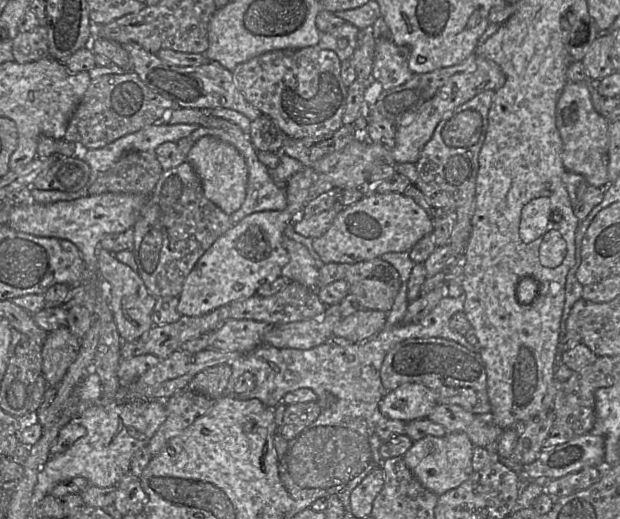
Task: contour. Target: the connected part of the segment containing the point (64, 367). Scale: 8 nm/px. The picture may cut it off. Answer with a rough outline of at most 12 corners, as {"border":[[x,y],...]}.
{"border":[[68,326],[47,334],[41,354],[49,386],[63,379],[81,339]]}

